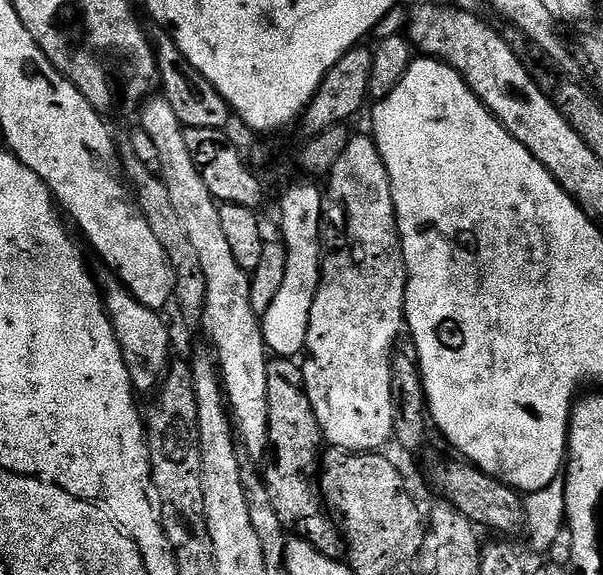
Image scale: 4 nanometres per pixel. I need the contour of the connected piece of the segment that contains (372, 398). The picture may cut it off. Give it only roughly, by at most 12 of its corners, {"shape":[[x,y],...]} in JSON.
{"shape":[[388,169],[325,176],[310,407],[330,447],[394,434],[406,262]]}

